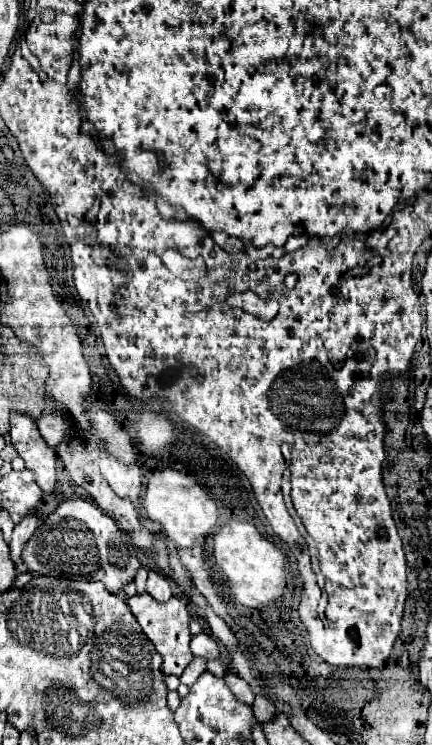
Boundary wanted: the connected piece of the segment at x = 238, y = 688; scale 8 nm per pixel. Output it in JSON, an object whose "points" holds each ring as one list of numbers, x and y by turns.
{"points":[[225,673,225,681,227,681,227,685,231,687,231,691,235,693,235,697,239,699,239,701,245,701,245,703,253,703,253,691,251,691,251,687,249,687,249,683,247,681,243,681,241,677,237,677,235,673]]}

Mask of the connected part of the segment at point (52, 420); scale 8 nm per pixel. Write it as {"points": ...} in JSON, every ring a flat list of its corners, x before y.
{"points":[[43,415,37,419,37,427,41,431,41,437,45,439,45,443,49,447,55,447,65,437,65,433,69,431,67,425,69,423,59,415]]}

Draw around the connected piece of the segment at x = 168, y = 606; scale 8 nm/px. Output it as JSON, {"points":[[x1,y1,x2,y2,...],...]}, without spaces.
{"points":[[143,593,143,595,135,595,131,599,127,599,127,605,129,609,135,613,143,633,151,639,151,643,155,645,157,653,163,657,163,673,165,675,177,675,181,677,183,669,191,663,193,655,191,655,191,649,189,649,189,641,191,641,191,633,189,633,189,609,187,605,177,599,177,597,171,597,167,603,157,603,149,593]]}

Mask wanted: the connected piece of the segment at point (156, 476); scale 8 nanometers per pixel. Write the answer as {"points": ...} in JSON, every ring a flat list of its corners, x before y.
{"points":[[161,469,151,473,145,493,141,497,141,505,145,509,147,519,159,523,167,539,173,541,177,547,193,547,193,543,211,533,217,523,215,501,209,499,207,493,189,475,179,473,175,469]]}

